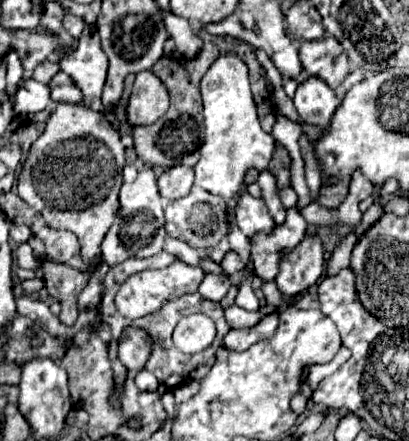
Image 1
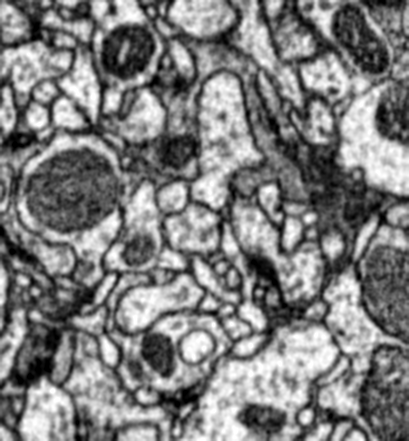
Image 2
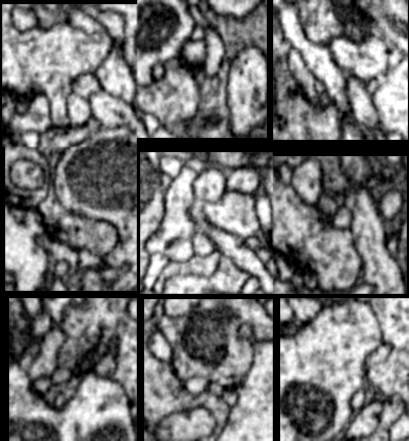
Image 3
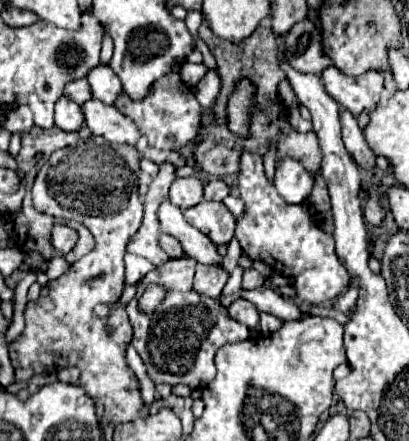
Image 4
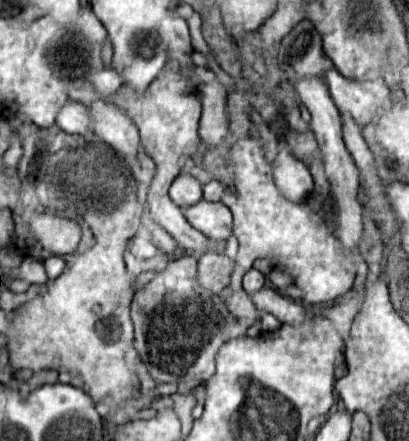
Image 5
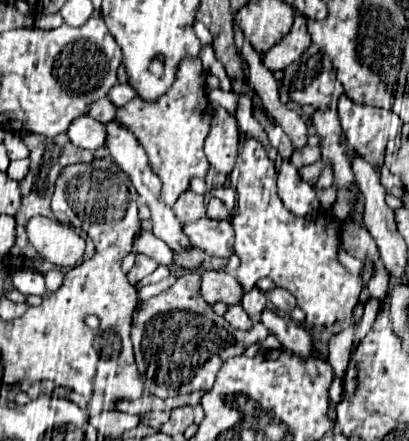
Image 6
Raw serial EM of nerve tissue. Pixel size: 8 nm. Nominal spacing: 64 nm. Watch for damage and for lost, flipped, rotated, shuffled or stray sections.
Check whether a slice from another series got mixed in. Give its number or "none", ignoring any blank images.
none

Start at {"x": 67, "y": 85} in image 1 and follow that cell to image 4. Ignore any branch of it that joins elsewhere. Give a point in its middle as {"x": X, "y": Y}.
{"x": 104, "y": 120}

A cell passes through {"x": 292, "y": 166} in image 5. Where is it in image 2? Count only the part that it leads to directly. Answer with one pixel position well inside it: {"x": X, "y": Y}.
{"x": 270, "y": 196}

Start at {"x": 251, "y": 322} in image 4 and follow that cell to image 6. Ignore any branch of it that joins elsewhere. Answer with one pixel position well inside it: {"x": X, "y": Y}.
{"x": 239, "y": 319}

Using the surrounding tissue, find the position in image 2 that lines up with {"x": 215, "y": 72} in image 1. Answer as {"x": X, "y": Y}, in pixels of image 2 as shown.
{"x": 209, "y": 88}

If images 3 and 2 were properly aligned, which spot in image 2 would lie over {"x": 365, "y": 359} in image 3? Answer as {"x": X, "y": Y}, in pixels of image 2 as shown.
{"x": 318, "y": 376}

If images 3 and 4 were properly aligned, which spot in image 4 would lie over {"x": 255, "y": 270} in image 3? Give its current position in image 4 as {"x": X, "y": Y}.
{"x": 230, "y": 279}

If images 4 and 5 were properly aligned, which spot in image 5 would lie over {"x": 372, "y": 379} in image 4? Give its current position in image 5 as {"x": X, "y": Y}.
{"x": 372, "y": 379}

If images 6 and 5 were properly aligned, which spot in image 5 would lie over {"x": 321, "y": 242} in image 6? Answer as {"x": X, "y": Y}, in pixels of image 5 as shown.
{"x": 318, "y": 219}

